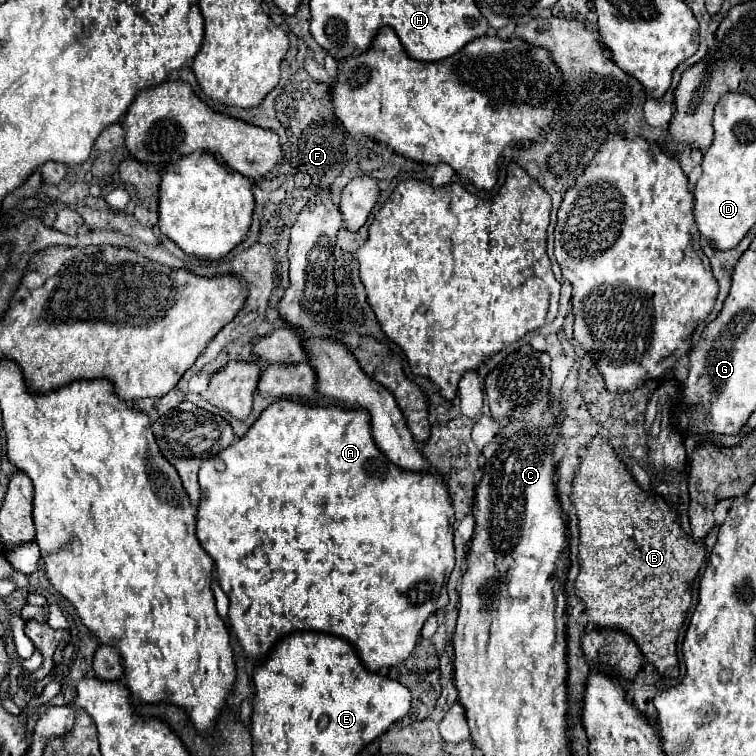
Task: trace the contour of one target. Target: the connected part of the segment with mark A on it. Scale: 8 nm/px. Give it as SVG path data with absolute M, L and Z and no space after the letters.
M278 400L270 404L256 424L238 442L230 444L224 452L208 458L198 472L200 478L200 506L196 516L196 532L202 548L212 556L218 572L218 582L230 600L228 622L236 634L244 654L260 664L270 654L272 646L280 638L292 632L322 632L346 640L356 650L360 662L370 672L402 664L416 646L422 624L426 618L446 604L446 564L454 562L454 510L450 506L450 494L432 472L404 472L396 468L374 444L370 432L370 416L366 410L342 410L336 406L304 406L292 400Z

